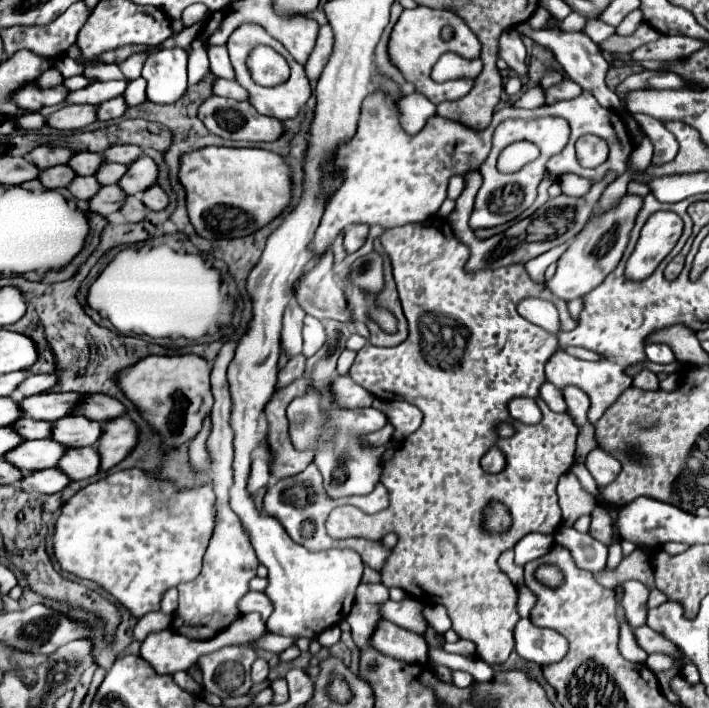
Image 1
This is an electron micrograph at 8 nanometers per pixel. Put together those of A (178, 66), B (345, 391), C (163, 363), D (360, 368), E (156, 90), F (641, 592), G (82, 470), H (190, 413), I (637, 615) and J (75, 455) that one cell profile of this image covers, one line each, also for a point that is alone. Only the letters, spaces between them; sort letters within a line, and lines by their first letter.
A E
B
C H
D
F I
G J

